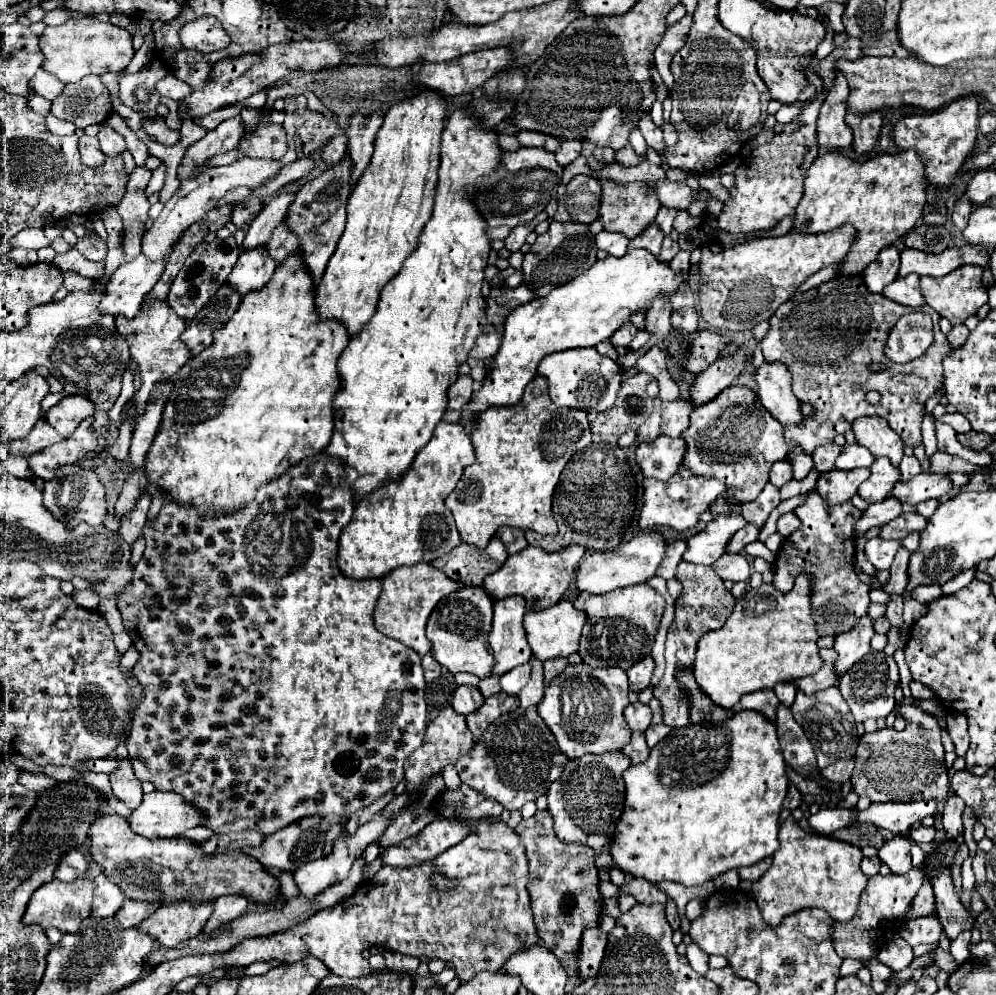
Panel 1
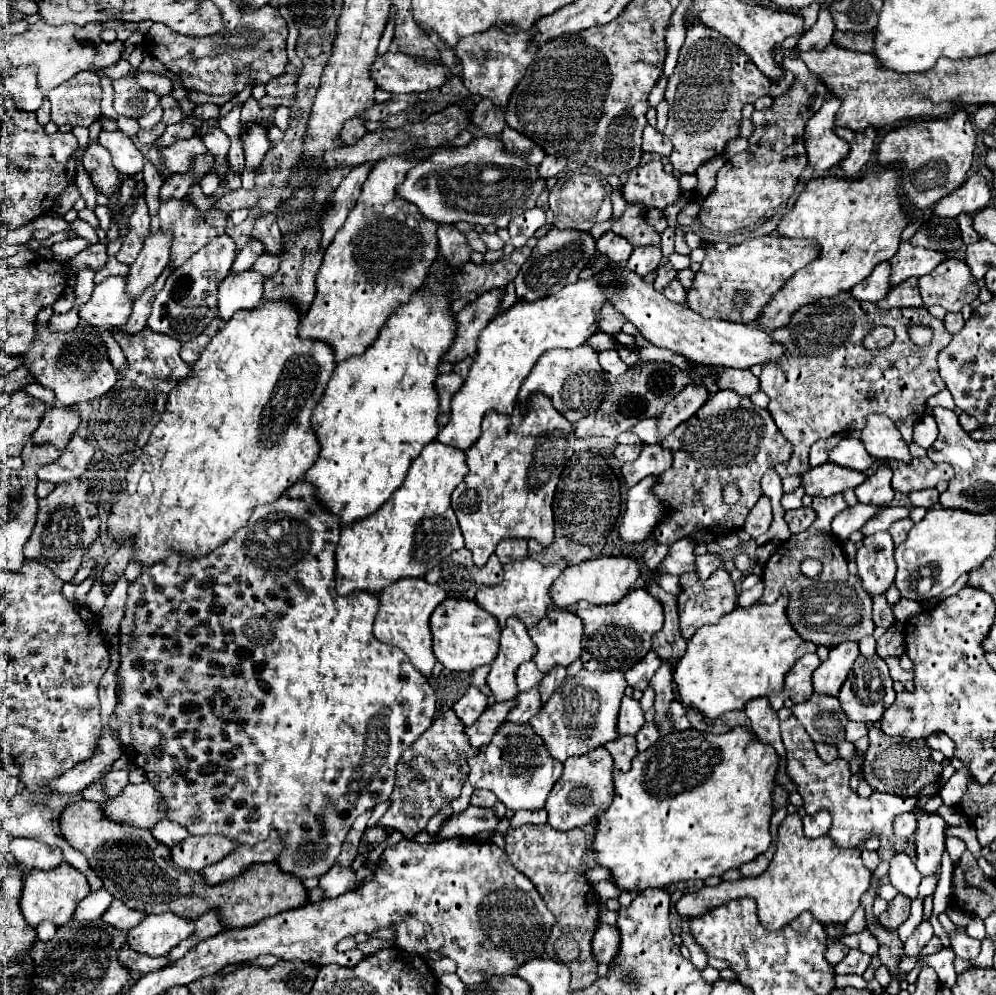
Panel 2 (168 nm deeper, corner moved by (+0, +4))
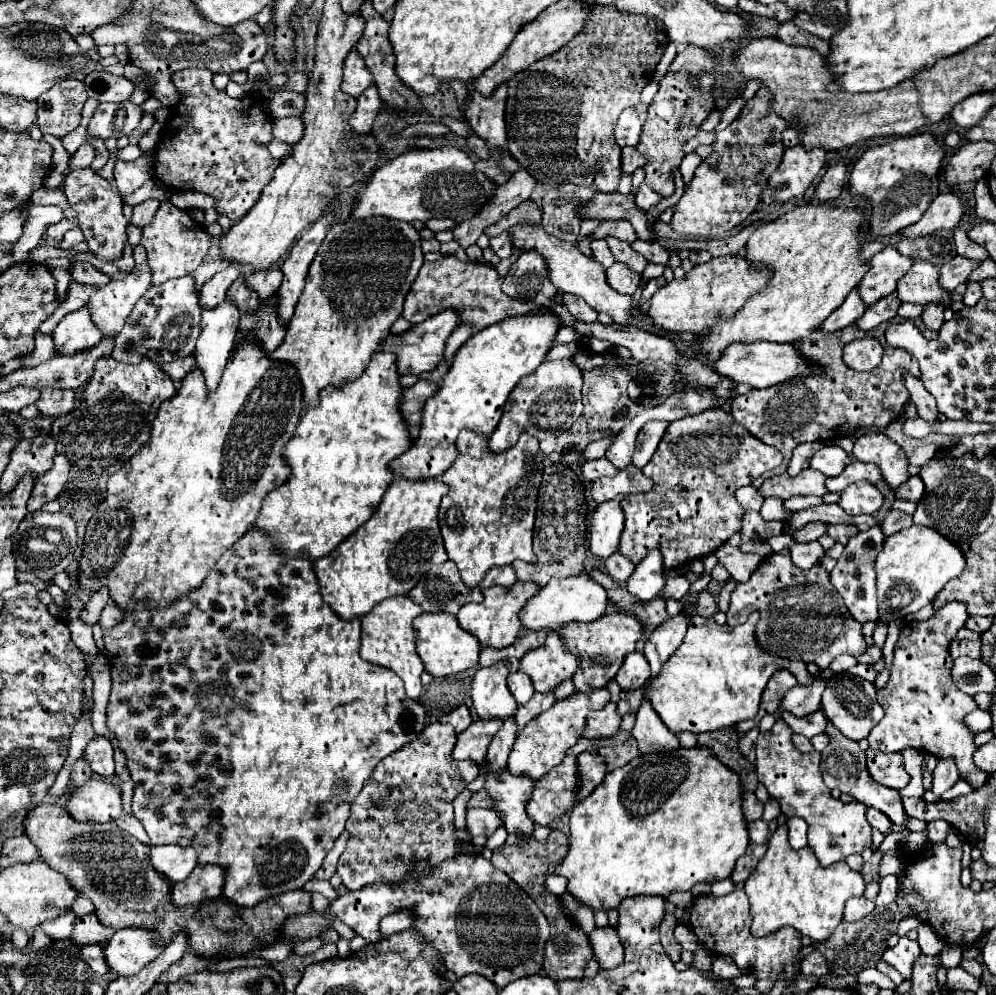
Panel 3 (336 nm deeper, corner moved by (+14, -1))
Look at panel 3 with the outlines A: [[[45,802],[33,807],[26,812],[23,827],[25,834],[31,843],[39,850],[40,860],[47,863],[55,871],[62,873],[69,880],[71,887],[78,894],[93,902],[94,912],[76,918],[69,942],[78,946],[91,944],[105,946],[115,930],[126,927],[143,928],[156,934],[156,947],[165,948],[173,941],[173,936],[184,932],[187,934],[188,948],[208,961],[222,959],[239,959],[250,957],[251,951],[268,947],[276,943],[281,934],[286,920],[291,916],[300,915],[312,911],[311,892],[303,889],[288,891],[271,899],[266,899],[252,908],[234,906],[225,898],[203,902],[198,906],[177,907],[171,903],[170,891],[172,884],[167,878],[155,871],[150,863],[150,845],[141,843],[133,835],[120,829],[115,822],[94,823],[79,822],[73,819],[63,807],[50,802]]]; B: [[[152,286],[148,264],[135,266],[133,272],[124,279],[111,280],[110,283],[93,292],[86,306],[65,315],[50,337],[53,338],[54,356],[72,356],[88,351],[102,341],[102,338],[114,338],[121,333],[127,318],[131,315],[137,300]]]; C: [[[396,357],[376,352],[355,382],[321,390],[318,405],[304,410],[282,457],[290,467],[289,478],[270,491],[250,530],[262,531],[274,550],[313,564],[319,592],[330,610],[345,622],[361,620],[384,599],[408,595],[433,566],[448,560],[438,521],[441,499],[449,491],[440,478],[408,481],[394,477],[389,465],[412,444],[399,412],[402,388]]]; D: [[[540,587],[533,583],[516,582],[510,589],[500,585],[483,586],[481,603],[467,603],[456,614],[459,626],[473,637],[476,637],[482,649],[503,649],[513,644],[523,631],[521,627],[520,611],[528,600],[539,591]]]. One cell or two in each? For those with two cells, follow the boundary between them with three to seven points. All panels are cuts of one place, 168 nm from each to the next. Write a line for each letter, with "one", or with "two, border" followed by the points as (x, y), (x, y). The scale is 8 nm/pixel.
A: two, border (94, 911), (94, 914), (106, 926), (116, 929)
B: two, border (87, 306), (91, 320), (102, 337)
C: two, border (394, 477), (384, 490), (380, 501), (370, 517), (329, 554), (319, 558), (313, 564)
D: one

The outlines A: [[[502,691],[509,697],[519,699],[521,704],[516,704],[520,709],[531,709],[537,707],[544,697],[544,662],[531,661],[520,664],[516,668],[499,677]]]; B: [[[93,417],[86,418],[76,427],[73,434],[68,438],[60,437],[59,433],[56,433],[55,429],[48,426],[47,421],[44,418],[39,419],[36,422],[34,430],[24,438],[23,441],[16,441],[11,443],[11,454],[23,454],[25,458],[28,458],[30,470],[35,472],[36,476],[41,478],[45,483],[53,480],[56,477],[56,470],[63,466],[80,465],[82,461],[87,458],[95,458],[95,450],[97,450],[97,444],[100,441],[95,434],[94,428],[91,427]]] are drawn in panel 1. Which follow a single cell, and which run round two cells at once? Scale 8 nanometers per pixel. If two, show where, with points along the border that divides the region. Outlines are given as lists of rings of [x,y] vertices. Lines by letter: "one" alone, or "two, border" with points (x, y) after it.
A: two, border (527, 663), (531, 666), (530, 675), (514, 697)
B: two, border (64, 439), (48, 445), (27, 457)

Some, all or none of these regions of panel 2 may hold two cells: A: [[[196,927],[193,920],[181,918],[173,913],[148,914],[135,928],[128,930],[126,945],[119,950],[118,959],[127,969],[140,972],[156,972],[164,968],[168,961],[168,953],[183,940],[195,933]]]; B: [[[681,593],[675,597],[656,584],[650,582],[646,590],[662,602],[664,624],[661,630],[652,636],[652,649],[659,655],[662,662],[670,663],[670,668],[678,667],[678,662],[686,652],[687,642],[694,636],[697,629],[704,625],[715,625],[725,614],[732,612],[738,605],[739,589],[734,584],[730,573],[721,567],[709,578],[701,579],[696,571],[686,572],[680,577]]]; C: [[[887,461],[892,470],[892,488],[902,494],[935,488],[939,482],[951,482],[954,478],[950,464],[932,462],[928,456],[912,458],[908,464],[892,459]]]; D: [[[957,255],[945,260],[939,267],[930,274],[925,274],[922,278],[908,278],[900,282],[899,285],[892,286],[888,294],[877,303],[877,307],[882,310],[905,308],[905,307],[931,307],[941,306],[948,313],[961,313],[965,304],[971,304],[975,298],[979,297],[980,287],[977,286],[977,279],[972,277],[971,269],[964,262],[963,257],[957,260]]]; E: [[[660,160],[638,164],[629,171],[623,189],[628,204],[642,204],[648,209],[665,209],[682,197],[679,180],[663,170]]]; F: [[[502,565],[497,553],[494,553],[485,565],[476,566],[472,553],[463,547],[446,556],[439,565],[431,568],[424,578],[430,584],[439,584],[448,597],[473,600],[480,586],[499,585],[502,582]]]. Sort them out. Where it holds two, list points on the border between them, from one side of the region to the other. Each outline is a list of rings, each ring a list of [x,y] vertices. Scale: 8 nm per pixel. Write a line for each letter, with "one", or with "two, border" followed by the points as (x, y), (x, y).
A: two, border (126, 945), (151, 956), (167, 955)
B: two, border (676, 597), (679, 631), (680, 635), (687, 641)
C: one
D: two, border (918, 279), (917, 286), (924, 306)
E: one
F: one

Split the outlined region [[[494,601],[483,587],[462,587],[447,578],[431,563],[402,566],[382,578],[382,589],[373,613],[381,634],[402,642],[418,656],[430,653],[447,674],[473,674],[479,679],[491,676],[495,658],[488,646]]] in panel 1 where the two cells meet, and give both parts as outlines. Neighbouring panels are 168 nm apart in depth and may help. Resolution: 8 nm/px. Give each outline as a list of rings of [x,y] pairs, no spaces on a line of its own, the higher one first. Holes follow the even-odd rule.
[[[431,563],[402,566],[392,570],[387,577],[382,578],[382,589],[373,613],[375,628],[381,634],[412,648],[418,656],[426,656],[432,646],[426,635],[426,625],[431,611],[440,600],[461,588],[462,585],[451,581]]]
[[[481,586],[462,587],[435,605],[434,610],[431,611],[431,615],[428,618],[426,635],[432,645],[430,655],[437,663],[441,664],[442,669],[447,674],[473,674],[479,679],[491,676],[493,666],[495,666],[495,658],[493,657],[491,648],[488,646],[487,636],[492,628],[493,615],[494,601],[492,601],[491,596]]]

